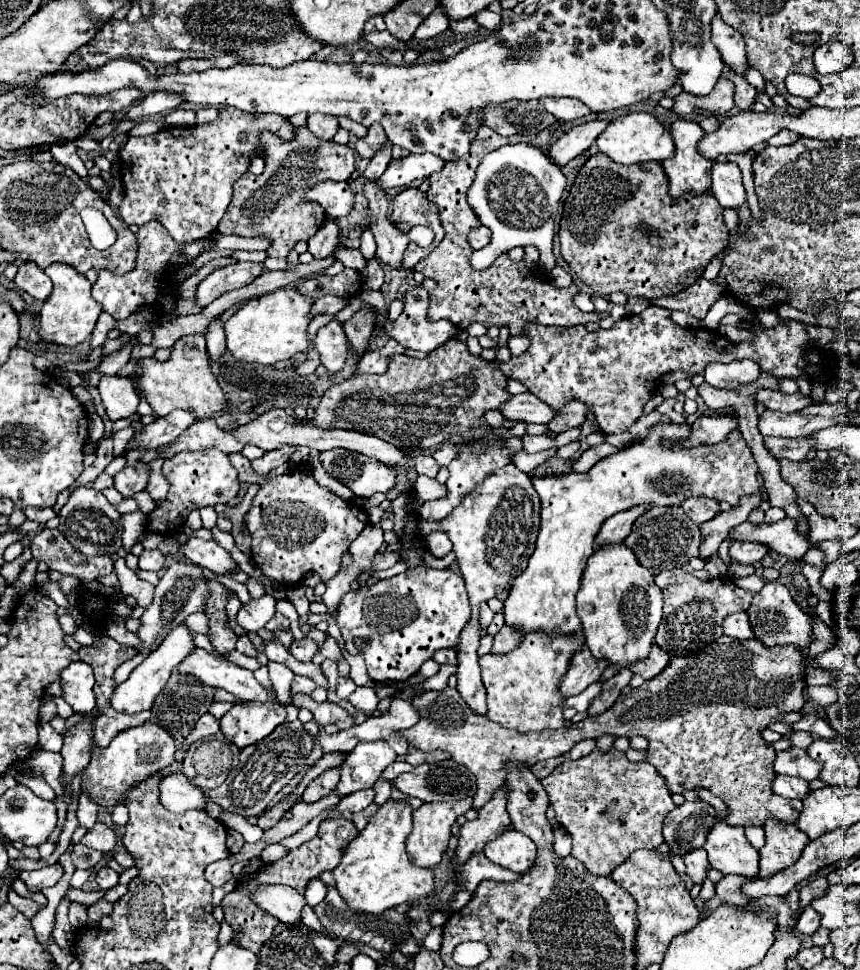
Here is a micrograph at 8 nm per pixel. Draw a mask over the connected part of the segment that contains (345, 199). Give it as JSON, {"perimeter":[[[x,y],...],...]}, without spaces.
{"perimeter":[[[324,181],[324,183],[318,183],[316,187],[308,189],[308,199],[320,203],[332,219],[338,219],[338,217],[346,217],[352,211],[356,195],[350,189],[348,181],[344,181],[344,183]]]}

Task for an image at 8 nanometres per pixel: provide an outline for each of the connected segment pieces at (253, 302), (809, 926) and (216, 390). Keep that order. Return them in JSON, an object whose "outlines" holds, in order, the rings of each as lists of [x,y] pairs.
{"outlines":[[[[278,289],[246,301],[224,325],[228,337],[228,351],[238,361],[260,365],[274,365],[276,361],[286,361],[292,355],[306,351],[306,329],[312,317],[312,303],[314,299],[308,299],[294,289]]],[[[804,907],[798,923],[796,923],[796,929],[804,935],[814,935],[816,929],[820,927],[820,915],[816,915],[816,911],[812,911],[812,907]]],[[[190,335],[178,339],[170,347],[168,361],[158,361],[156,357],[144,357],[136,361],[136,367],[140,367],[142,373],[140,375],[132,373],[130,379],[136,379],[140,387],[140,395],[150,403],[152,411],[158,417],[164,417],[174,409],[192,409],[196,413],[196,419],[204,419],[222,413],[226,407],[224,391],[220,389],[216,375],[210,369],[204,335]]]]}

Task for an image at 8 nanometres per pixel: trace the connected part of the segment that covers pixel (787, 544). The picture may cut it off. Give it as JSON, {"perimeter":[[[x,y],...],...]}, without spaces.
{"perimeter":[[[786,517],[778,523],[760,523],[760,525],[742,523],[742,525],[734,527],[728,533],[728,537],[734,541],[762,543],[776,553],[802,559],[804,553],[808,551],[808,539],[798,535],[794,529],[796,529],[796,521]]]}

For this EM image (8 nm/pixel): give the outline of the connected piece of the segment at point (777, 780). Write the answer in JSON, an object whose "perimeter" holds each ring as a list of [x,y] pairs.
{"perimeter":[[[776,775],[772,781],[772,791],[776,791],[782,797],[790,799],[804,799],[804,795],[810,791],[808,783],[790,775]]]}

